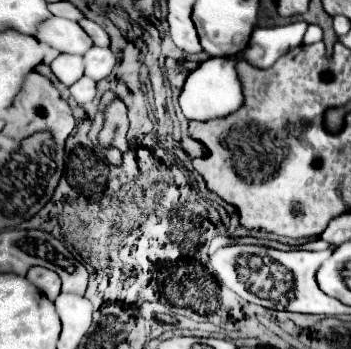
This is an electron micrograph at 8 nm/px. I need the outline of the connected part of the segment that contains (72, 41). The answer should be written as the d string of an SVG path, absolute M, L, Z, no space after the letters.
M50 17L42 21L36 27L34 37L38 43L48 45L60 53L82 55L84 51L88 51L88 47L92 47L90 37L82 31L82 27L76 21L68 21L60 17Z

